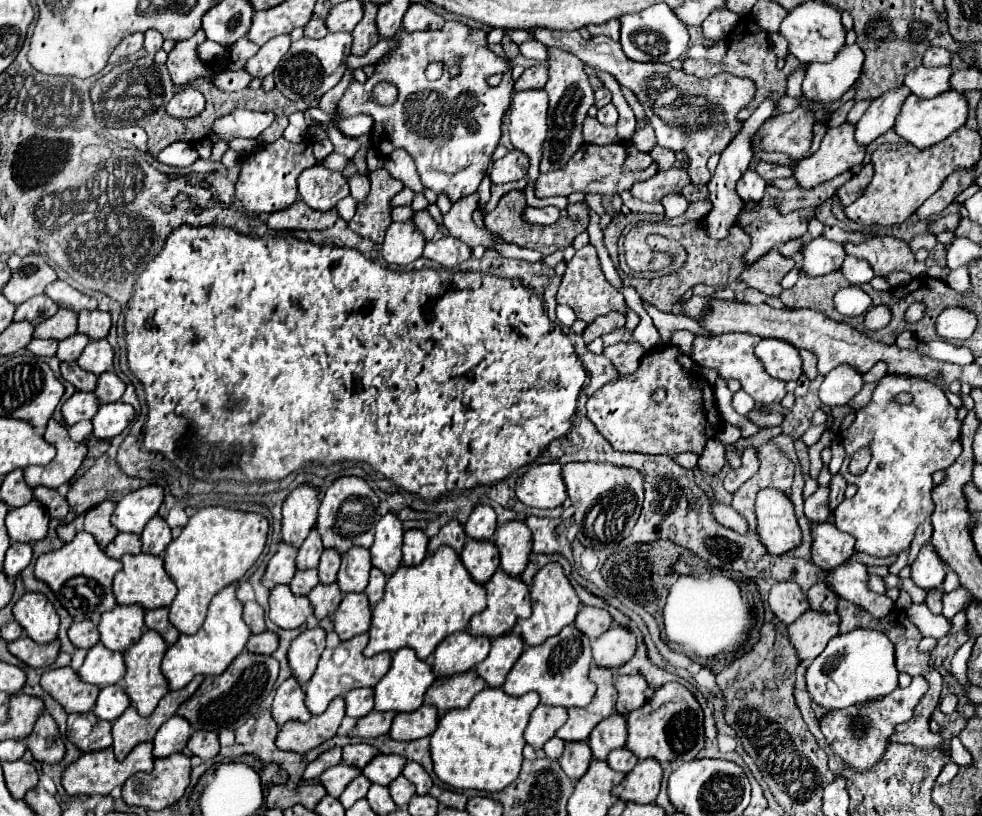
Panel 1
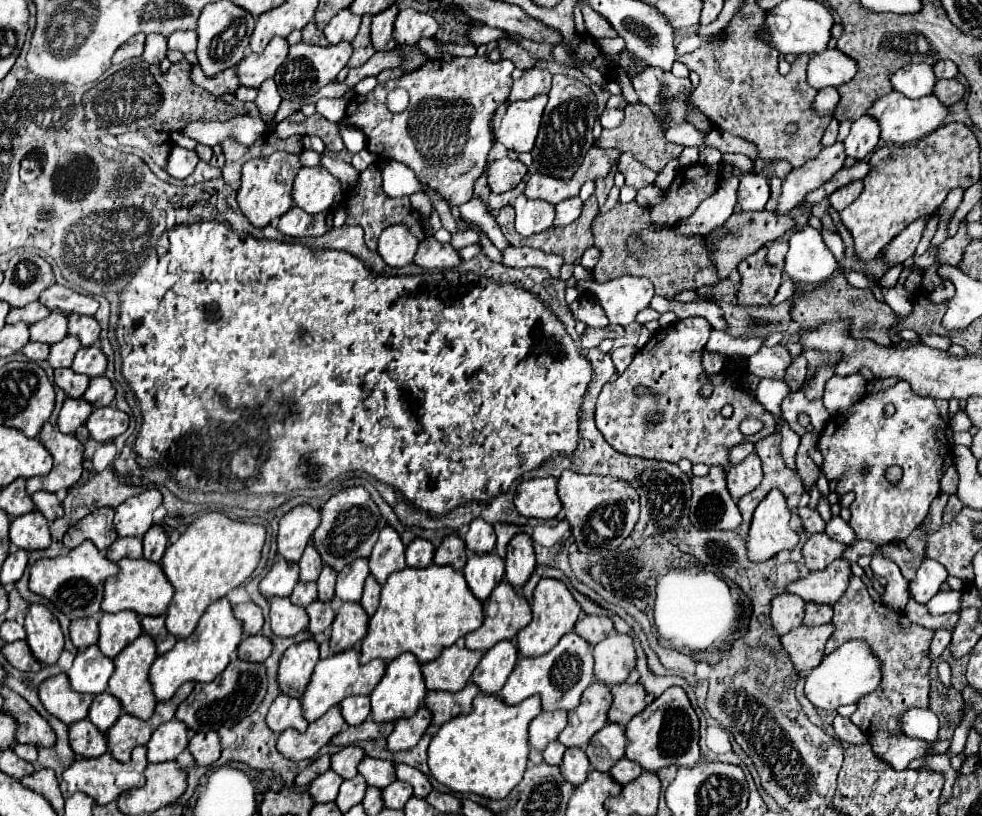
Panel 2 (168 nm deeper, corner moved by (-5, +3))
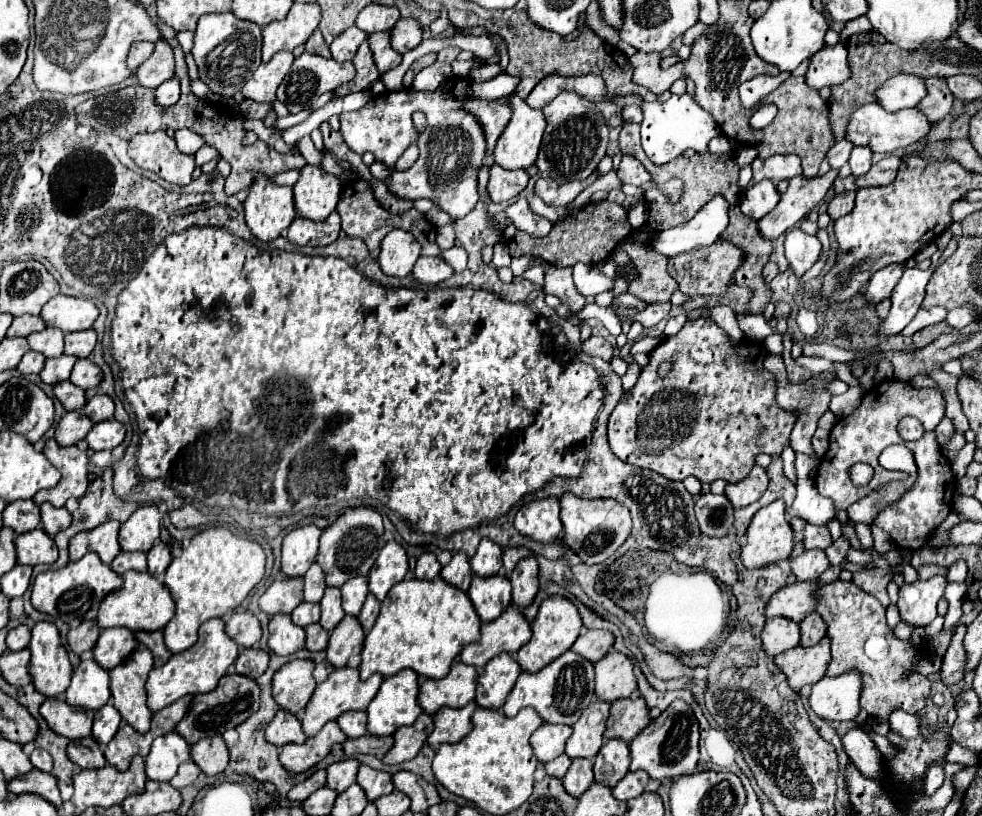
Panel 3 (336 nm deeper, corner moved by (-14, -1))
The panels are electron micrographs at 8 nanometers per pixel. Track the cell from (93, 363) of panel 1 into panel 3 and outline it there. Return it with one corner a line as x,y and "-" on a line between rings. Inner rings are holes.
90,357
78,359
74,369
72,369
70,381
82,389
92,389
102,381
102,369

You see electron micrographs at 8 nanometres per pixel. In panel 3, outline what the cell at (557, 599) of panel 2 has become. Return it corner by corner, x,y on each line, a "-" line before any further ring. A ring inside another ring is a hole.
548,597
540,605
538,615
532,621
532,639
520,647
520,651
516,653
516,661
524,671
536,673
548,663
552,663
556,657
560,657
564,651
568,651
576,641
576,637
580,635
580,631
582,631
582,617
576,605
568,597

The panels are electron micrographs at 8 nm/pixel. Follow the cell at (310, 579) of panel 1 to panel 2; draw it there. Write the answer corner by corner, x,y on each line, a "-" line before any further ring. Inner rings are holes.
297,583
291,597
293,605
299,605
299,607
307,607
309,603
313,603
317,599
317,583
309,583
309,585
301,585

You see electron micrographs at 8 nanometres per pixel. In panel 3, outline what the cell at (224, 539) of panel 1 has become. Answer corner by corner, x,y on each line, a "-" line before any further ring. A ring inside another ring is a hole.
208,527
192,537
182,555
174,557
166,569
164,585
176,601
176,615
164,627
164,641
172,653
180,653
198,641
198,629
212,617
224,617
228,609
236,609
246,595
264,577
264,549
252,541
232,533
228,527

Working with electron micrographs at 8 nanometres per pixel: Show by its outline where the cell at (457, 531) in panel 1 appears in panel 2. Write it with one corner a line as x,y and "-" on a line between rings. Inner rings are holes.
449,535
443,539
443,543
439,545
439,549
435,551
433,557
435,565
451,565
453,569
461,571
467,563
467,549
465,543
461,541
459,535

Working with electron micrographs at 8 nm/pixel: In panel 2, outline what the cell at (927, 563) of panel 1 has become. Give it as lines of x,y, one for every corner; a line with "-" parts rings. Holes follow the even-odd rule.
925,559
921,563
921,567
917,569
917,577
915,581
909,585
909,595
921,603
921,605
927,605
927,601
939,591
941,583
945,583
947,579
947,571
941,563
937,561
929,561

